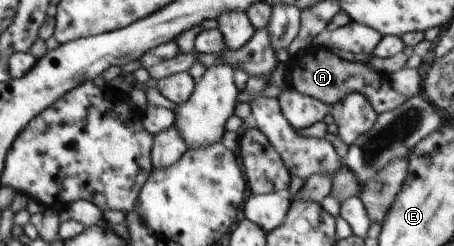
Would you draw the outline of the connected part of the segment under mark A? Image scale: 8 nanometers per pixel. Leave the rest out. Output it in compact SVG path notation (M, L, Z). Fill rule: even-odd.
M324 47L318 50L318 54L308 50L304 56L291 57L287 65L292 77L291 88L320 100L331 108L352 92L358 92L368 100L377 115L380 115L399 108L411 97L422 95L423 83L417 69L405 67L382 80L384 76L375 72L369 64L347 62Z

